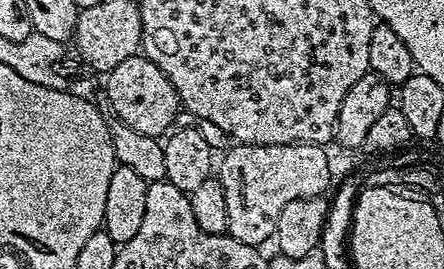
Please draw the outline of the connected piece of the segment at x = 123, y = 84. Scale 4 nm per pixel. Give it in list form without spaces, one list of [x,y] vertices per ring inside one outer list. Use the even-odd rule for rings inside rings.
[[[143,54],[126,58],[126,62],[118,62],[118,66],[114,66],[111,72],[107,73],[106,80],[108,104],[112,107],[111,115],[116,116],[126,126],[130,126],[130,130],[160,138],[177,123],[176,115],[181,115],[182,112],[178,94],[170,78]]]

